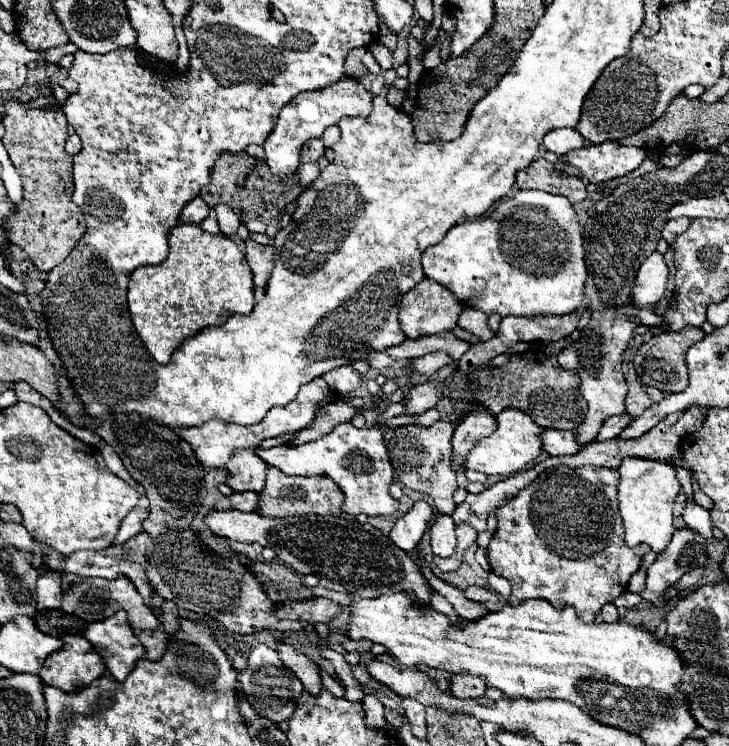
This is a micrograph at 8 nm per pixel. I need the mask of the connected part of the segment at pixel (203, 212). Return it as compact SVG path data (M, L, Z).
M196 196L194 200L190 200L188 206L184 206L180 220L188 224L200 224L208 216L208 212L210 212L210 206L200 196Z

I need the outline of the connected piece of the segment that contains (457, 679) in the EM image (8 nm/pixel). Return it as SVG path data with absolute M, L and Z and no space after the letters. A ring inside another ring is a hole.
M452 676L452 694L460 700L470 700L486 694L486 682L476 676Z

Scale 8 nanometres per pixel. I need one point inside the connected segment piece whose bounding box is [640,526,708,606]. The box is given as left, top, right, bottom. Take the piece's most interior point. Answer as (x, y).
(687, 551)

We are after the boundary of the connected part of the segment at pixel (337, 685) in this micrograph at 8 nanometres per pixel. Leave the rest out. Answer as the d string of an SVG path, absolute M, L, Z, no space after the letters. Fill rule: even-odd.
M320 670L320 678L322 678L322 686L328 688L334 696L344 696L344 686L342 682L338 682L338 678L330 676L326 670Z

